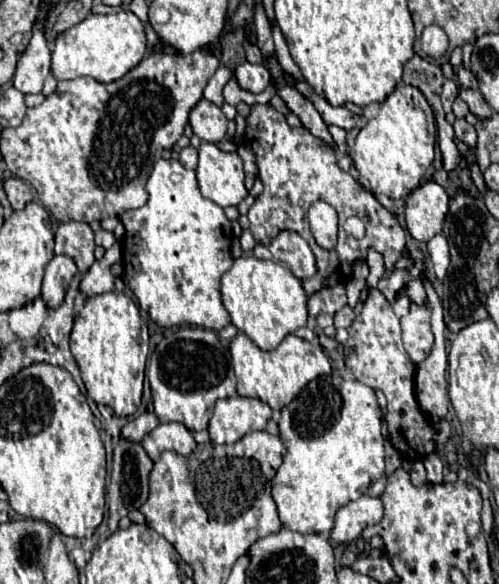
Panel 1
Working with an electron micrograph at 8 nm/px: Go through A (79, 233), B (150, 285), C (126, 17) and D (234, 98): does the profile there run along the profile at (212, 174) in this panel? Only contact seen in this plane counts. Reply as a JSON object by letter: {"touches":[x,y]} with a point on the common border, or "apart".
{"A":"apart","B":{"touches":[203,195]},"C":"apart","D":"apart"}

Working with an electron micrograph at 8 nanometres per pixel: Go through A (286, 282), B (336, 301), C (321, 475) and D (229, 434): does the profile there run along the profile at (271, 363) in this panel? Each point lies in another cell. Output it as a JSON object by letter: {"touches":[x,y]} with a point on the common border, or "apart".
{"A":{"touches":[259,346]},"B":"apart","C":{"touches":[299,393]},"D":{"touches":[259,400]}}

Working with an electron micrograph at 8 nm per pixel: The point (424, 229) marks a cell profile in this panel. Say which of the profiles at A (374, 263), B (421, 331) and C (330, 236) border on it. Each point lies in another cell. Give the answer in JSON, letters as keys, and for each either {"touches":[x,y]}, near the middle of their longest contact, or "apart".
{"A":"apart","B":"apart","C":"apart"}

